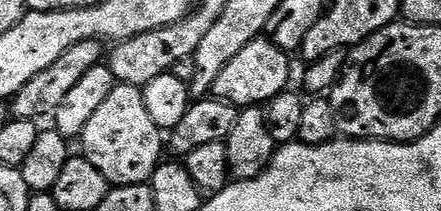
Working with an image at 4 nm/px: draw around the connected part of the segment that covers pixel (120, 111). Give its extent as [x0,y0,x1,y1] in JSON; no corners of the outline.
[82,83,166,188]

